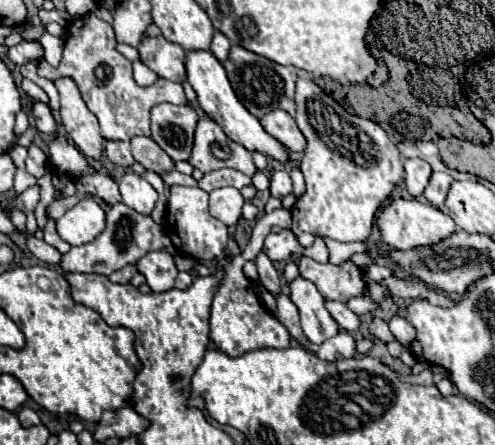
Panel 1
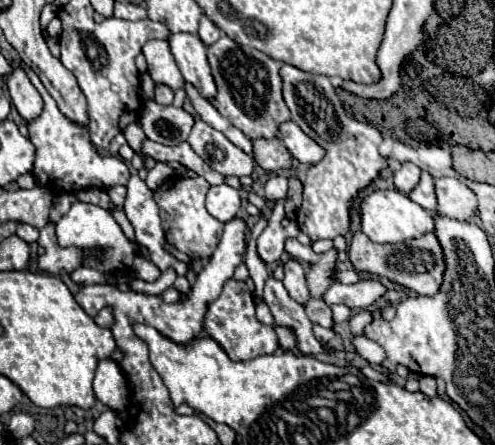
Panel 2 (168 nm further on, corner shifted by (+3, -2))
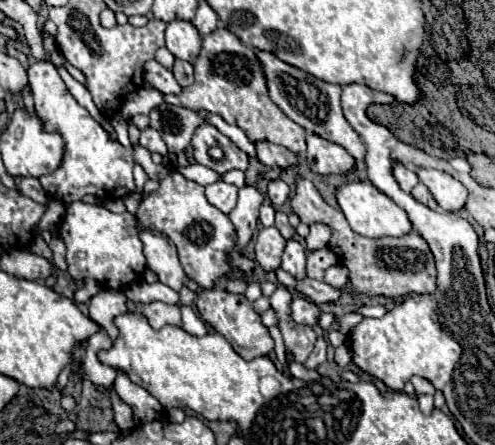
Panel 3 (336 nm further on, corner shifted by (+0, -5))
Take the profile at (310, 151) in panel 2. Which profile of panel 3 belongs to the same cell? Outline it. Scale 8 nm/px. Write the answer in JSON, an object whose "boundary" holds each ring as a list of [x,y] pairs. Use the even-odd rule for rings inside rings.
{"boundary":[[[307,134],[307,162],[317,174],[351,174],[355,160],[339,144]]]}

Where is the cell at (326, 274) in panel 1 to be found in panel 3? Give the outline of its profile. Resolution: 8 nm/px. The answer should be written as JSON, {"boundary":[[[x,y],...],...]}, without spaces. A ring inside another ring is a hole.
{"boundary":[[[277,210],[275,212],[275,226],[279,228],[279,232],[283,234],[283,238],[291,238],[293,236],[293,228],[289,226],[289,220],[287,220],[287,214],[285,212],[281,212],[281,210]]]}

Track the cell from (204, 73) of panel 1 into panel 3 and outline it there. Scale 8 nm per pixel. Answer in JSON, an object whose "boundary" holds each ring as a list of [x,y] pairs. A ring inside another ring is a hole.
{"boundary":[[[187,20],[169,22],[165,30],[165,42],[167,42],[167,50],[175,58],[187,62],[193,62],[201,50],[201,36],[195,30],[195,26]]]}

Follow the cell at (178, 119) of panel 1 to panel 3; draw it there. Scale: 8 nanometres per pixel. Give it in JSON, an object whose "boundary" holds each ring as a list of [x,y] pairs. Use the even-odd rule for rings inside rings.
{"boundary":[[[165,102],[163,106],[151,110],[149,118],[151,118],[151,126],[161,134],[171,154],[183,152],[189,146],[193,132],[205,122],[197,112],[189,108],[171,106]]]}

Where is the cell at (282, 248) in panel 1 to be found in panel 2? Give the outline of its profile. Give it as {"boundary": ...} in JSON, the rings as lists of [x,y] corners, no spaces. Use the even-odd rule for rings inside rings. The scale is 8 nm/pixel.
{"boundary":[[[285,198],[276,202],[266,229],[258,237],[258,255],[264,263],[276,263],[284,253],[284,243],[288,239],[286,229],[280,225],[280,221],[285,218],[284,205]]]}

